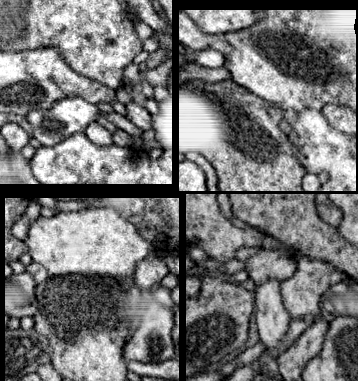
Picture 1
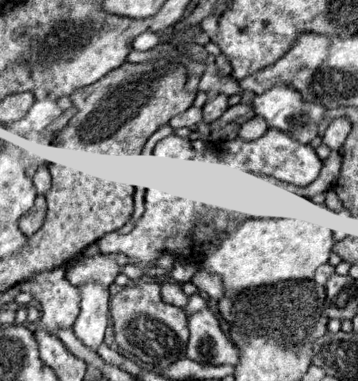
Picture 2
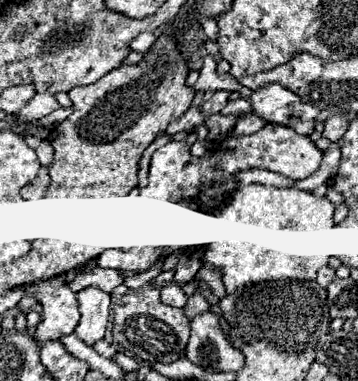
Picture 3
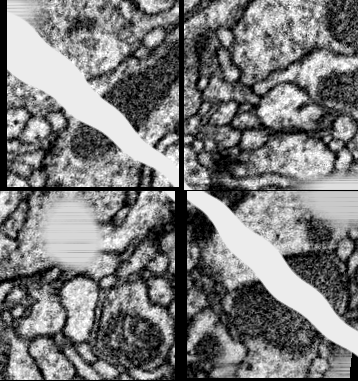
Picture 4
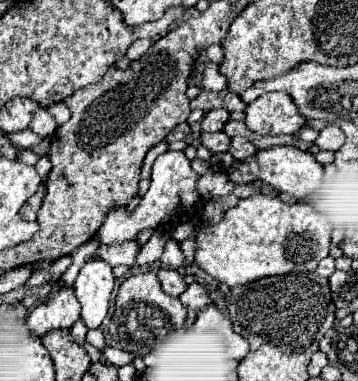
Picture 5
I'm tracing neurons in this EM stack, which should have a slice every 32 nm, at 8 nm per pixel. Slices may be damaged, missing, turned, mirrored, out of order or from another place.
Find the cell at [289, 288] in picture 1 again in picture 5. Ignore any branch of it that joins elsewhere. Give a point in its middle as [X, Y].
[63, 309]

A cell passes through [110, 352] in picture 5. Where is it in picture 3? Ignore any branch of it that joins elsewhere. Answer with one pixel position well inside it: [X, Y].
[126, 363]

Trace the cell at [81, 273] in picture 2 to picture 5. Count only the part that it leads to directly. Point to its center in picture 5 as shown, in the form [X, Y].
[114, 255]

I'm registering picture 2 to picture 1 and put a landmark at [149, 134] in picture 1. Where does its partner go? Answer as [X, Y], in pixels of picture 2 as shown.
[203, 126]

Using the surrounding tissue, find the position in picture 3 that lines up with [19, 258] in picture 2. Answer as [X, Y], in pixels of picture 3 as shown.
[20, 262]

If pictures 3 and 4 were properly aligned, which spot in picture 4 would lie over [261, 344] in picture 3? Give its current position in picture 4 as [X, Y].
[262, 336]

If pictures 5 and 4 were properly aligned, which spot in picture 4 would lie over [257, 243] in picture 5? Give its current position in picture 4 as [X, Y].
[274, 227]

